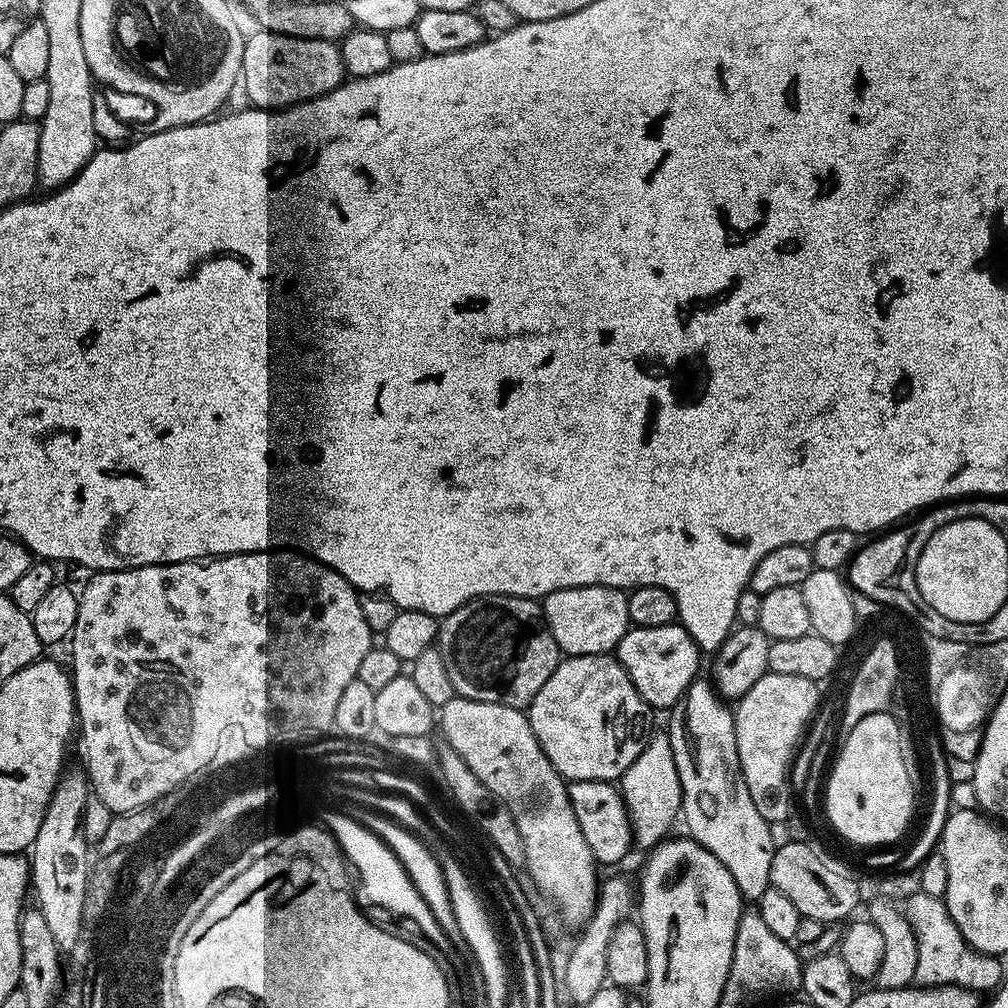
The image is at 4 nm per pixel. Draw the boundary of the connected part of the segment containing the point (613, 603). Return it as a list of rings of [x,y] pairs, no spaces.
[[[582,586],[581,588],[563,588],[554,590],[549,596],[543,597],[542,607],[544,610],[544,620],[548,623],[550,634],[554,634],[554,642],[558,642],[561,653],[568,656],[602,656],[611,653],[618,646],[618,642],[628,633],[628,598],[627,595],[619,588],[607,588],[606,586]]]

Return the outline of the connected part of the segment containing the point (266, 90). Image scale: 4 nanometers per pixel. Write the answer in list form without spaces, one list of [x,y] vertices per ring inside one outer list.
[[[256,30],[244,41],[242,54],[242,92],[248,95],[247,103],[254,108],[271,108],[279,110],[290,108],[293,104],[300,104],[304,100],[313,100],[330,90],[334,90],[346,79],[344,63],[340,57],[339,47],[331,40],[303,40],[297,36],[279,36],[276,32]]]

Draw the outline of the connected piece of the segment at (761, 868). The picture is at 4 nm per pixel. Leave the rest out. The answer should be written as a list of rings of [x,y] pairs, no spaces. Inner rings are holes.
[[[697,678],[684,693],[682,706],[671,709],[670,716],[672,721],[666,735],[682,786],[680,807],[682,824],[684,820],[688,827],[687,835],[710,850],[730,870],[730,878],[734,878],[745,901],[755,902],[772,883],[770,862],[778,844],[772,841],[773,829],[758,814],[746,786],[738,758],[733,709],[716,691],[711,679]]]

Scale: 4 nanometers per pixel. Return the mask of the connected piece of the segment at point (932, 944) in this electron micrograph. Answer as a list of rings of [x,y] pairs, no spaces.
[[[918,891],[905,897],[902,911],[918,943],[918,965],[913,983],[917,987],[936,987],[938,985],[958,985],[960,988],[985,993],[993,991],[1003,983],[1003,961],[999,957],[986,955],[974,950],[962,938],[958,926],[950,918],[948,908],[941,897]]]

